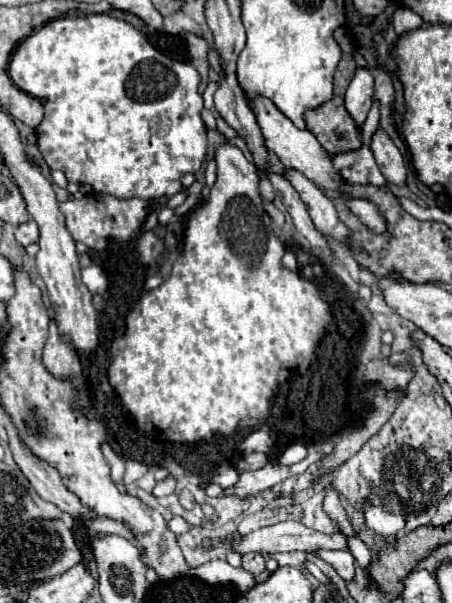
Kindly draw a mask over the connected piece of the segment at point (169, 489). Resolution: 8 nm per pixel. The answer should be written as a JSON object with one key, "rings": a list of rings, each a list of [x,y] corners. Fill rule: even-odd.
{"rings":[[[167,476],[163,482],[159,482],[155,488],[153,488],[153,496],[155,498],[161,498],[161,496],[167,496],[167,494],[173,494],[175,492],[175,478],[173,476]]]}

